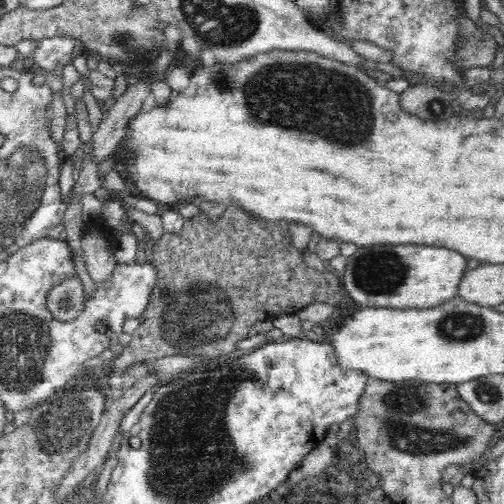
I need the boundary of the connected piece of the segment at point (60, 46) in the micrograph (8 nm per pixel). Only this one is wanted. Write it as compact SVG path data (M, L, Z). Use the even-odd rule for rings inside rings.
M70 37L45 38L39 40L34 48L32 62L38 71L61 72L66 64L71 63L75 39Z

